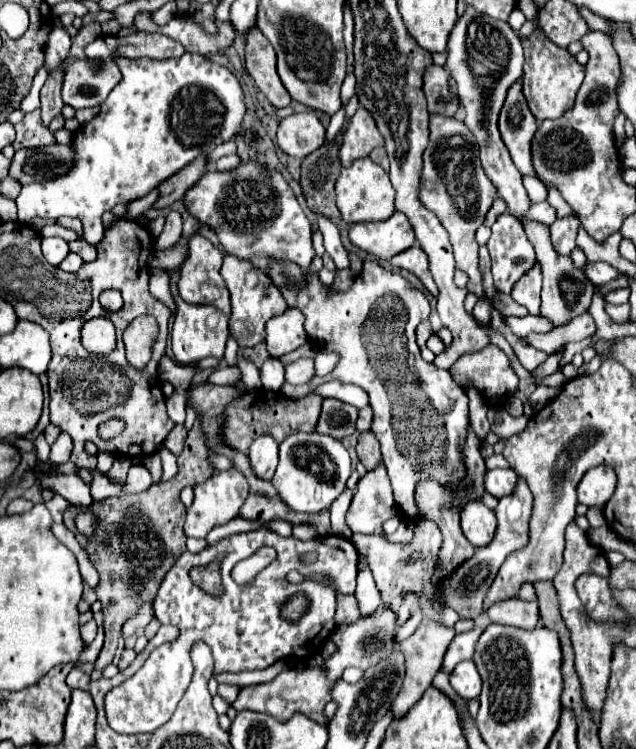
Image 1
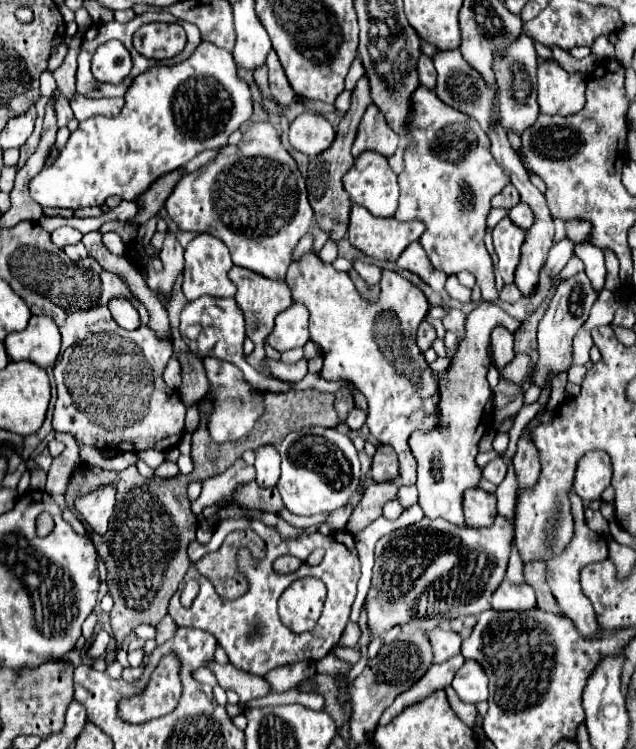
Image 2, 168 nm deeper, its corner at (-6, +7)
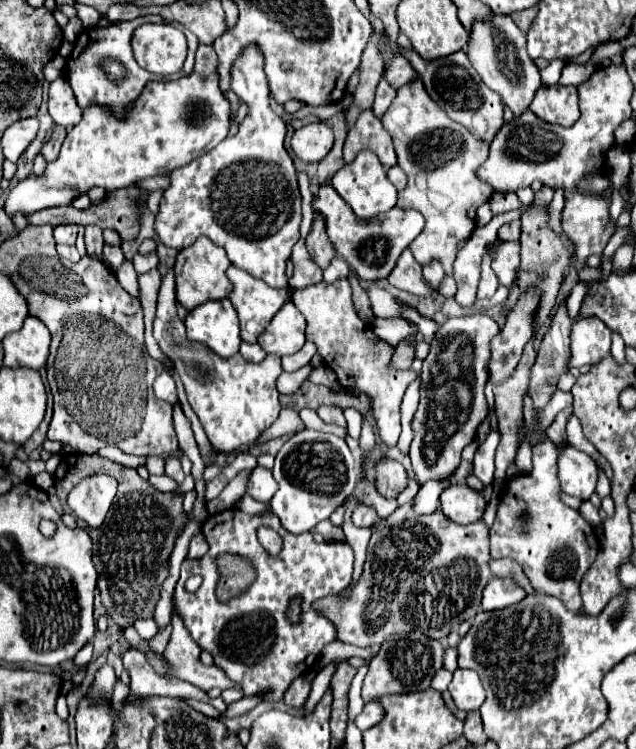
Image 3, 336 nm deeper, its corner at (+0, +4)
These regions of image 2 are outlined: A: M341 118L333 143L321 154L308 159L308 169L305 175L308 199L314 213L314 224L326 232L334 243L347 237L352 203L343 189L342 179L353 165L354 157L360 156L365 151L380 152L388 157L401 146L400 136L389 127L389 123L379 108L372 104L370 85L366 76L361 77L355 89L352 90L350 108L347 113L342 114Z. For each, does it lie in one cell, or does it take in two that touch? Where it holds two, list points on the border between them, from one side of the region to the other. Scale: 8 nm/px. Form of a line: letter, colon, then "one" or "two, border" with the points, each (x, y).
A: two, border (371, 102), (364, 111), (357, 126), (356, 135), (351, 146), (353, 157)

